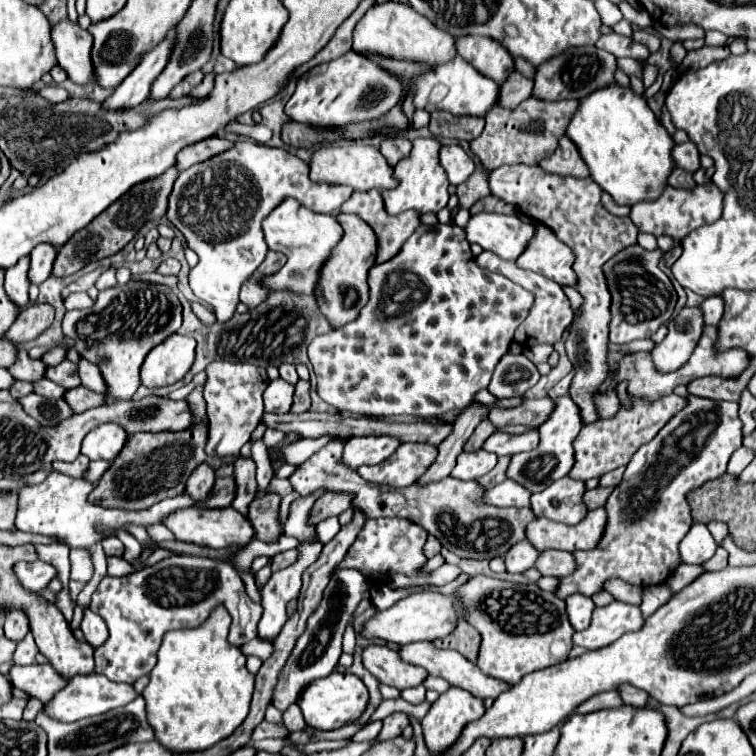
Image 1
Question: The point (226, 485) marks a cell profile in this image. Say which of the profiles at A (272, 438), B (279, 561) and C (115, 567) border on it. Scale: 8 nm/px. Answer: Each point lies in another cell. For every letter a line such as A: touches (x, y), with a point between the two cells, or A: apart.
A: apart
B: apart
C: apart

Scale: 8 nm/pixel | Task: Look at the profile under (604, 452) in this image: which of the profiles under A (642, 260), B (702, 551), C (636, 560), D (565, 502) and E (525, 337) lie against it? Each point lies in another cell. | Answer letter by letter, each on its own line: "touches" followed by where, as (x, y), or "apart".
A: apart
B: apart
C: touches (659, 431)
D: touches (575, 478)
E: apart

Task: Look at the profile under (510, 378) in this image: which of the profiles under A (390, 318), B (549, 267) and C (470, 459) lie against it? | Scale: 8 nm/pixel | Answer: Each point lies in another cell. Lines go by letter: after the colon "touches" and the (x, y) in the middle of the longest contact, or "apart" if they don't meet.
A: touches (494, 369)
B: apart
C: apart

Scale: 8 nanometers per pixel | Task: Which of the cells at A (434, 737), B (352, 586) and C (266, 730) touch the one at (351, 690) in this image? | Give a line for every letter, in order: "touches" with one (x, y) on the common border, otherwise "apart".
A: apart
B: touches (314, 680)
C: apart

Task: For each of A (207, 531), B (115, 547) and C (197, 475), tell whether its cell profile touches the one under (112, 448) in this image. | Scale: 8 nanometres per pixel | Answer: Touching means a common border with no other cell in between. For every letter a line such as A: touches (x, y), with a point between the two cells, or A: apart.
A: apart
B: apart
C: apart

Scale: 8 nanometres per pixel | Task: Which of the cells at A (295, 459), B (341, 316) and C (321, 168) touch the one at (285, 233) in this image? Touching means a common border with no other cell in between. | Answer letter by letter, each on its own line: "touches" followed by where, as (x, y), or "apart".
A: apart
B: touches (331, 251)
C: apart

